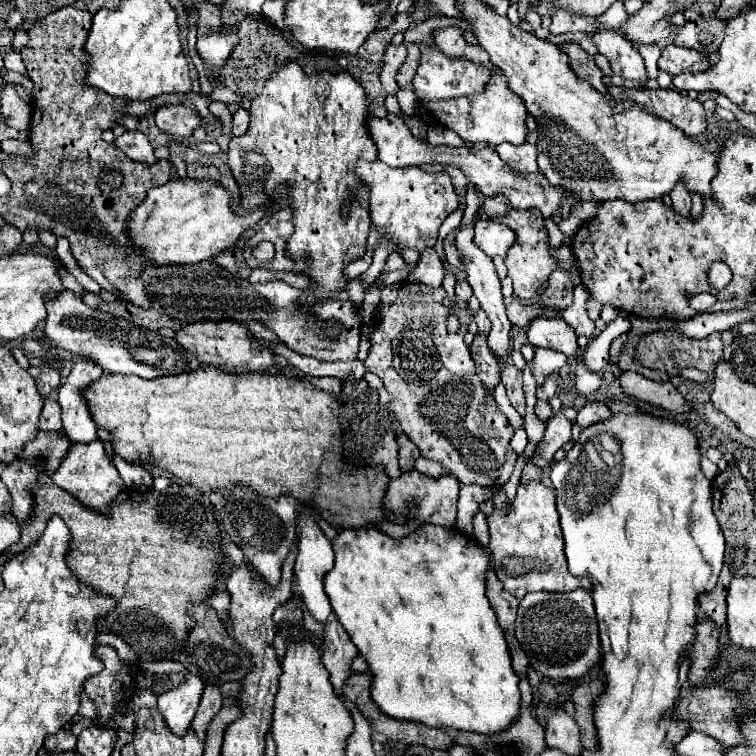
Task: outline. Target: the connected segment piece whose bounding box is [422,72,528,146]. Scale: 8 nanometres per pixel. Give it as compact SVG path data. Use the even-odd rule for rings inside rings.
M502 72L492 74L492 80L488 82L488 86L482 94L464 96L464 98L456 98L456 100L422 102L422 104L432 110L432 114L436 116L436 120L442 126L454 130L466 142L488 142L494 146L502 144L502 142L510 142L510 144L520 146L526 142L528 110L526 110L522 98L508 88L508 82Z

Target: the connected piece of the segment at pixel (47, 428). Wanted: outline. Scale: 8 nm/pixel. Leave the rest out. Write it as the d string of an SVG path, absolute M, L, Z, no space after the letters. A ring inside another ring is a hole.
M46 398L42 414L40 414L40 430L44 432L58 432L62 430L60 420L60 404L54 398Z

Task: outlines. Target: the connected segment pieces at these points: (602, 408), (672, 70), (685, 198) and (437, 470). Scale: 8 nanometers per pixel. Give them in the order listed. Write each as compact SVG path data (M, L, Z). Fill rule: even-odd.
M590 400L590 402L586 402L586 404L584 404L584 406L578 410L576 424L578 424L580 428L588 428L590 424L600 422L600 420L610 418L610 416L612 416L612 414L610 414L610 410L608 410L608 406L606 406L604 402Z
M670 44L662 50L662 56L658 60L658 68L668 72L668 74L680 74L686 70L692 72L704 72L708 70L708 58L692 48L682 48L676 44Z
M678 182L674 186L674 190L670 192L670 198L672 198L672 208L678 214L684 214L684 216L690 214L690 194L688 194L688 190L686 190L686 186L682 182Z
M418 458L418 472L426 474L426 476L434 476L434 478L446 474L446 470L438 462L432 462L432 460L426 460L426 458Z

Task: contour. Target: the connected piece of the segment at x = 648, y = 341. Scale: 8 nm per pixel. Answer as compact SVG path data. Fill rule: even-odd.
M728 330L728 332L710 334L704 340L692 340L680 332L652 332L652 334L646 334L640 338L636 352L638 352L638 360L642 366L662 370L662 372L668 372L672 376L680 374L684 368L690 368L690 366L703 372L714 372L716 362L720 362L720 358L722 358L722 348L728 342L732 342L736 336L738 336L736 332Z

